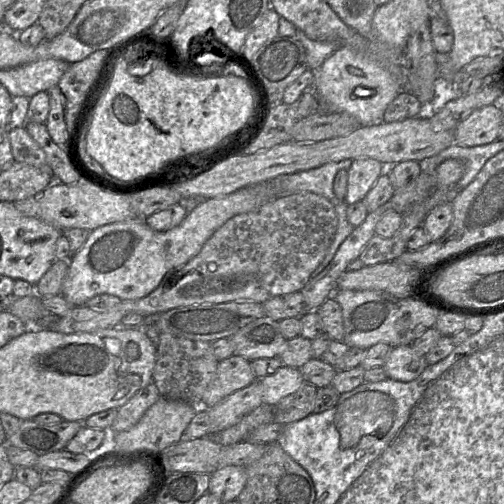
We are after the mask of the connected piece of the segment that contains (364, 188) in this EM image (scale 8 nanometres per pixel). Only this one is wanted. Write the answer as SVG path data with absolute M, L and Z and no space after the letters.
M372 158L354 159L347 170L347 192L343 198L344 202L350 205L363 200L386 168L382 163Z

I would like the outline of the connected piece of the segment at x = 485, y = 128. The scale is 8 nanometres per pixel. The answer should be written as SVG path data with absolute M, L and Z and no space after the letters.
M493 104L473 111L454 129L454 142L473 147L492 143L498 139L503 113Z

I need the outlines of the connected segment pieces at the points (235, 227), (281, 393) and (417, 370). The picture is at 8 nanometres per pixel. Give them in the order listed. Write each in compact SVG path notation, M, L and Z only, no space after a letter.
M301 192L271 199L259 208L236 215L225 222L204 244L198 255L165 275L159 286L147 296L135 300L122 300L115 307L100 312L85 305L73 307L58 320L53 330L64 334L96 332L120 326L123 317L131 313L146 317L178 307L202 303L220 304L230 301L264 303L275 296L300 291L326 255L337 226L335 208L324 196L313 192Z
M283 365L275 373L256 380L263 387L263 404L270 406L297 391L304 382L299 369Z
M396 346L392 347L383 367L387 378L410 382L416 379L427 366L425 357L416 353L412 346Z

